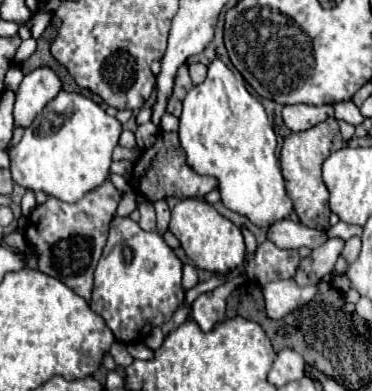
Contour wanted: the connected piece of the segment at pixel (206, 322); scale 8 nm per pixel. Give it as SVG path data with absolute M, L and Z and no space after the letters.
M239 274L233 281L219 286L215 288L215 290L211 290L211 292L201 294L201 296L193 302L193 320L199 324L199 328L201 328L203 332L211 332L211 328L213 328L215 324L227 320L225 300L227 300L229 294L246 279L246 274Z

